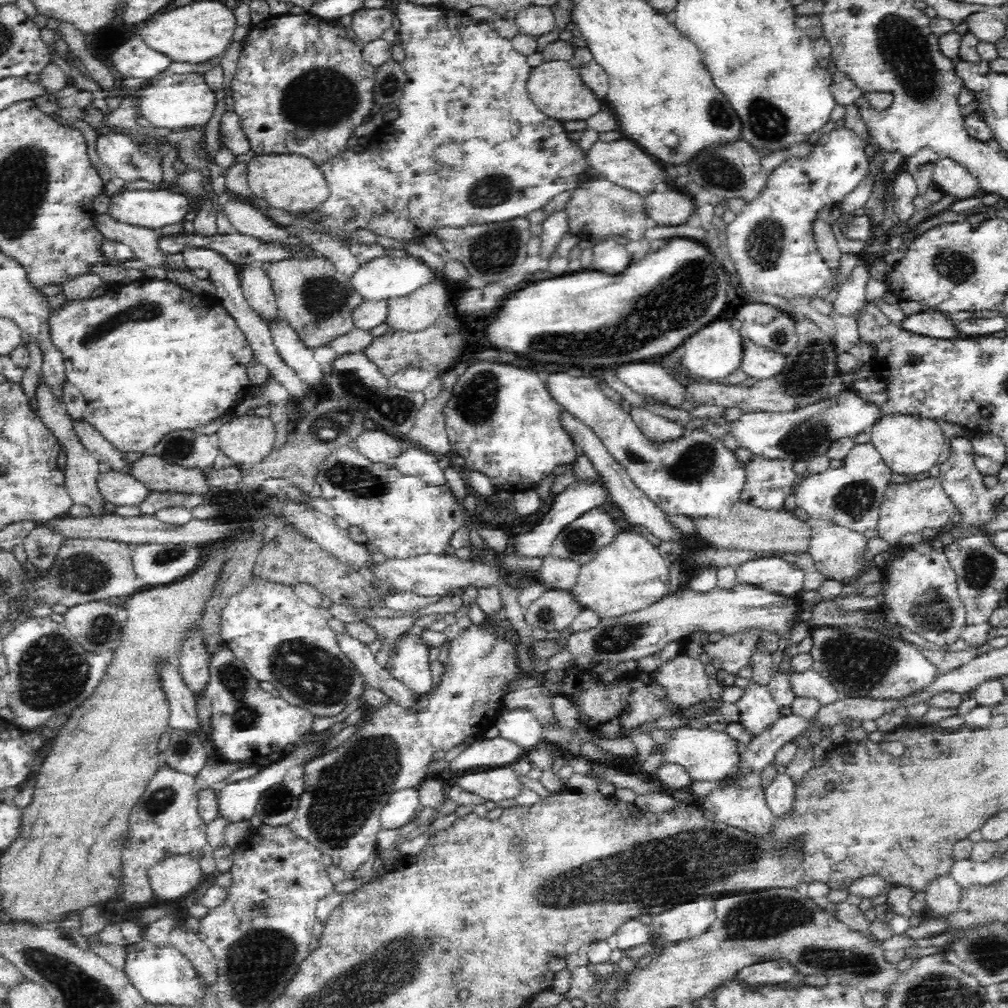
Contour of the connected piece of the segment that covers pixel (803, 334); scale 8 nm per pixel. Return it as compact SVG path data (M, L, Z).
M796 318L795 329L798 335L796 346L785 355L785 366L782 372L771 380L760 378L752 386L724 385L719 382L700 382L688 385L685 390L684 403L698 402L701 406L714 405L722 408L740 408L748 413L788 413L804 406L829 398L830 384L840 376L837 367L837 350L832 343L832 334L827 335L811 320Z

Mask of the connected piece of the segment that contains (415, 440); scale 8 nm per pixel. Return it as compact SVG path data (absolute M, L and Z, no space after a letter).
M442 390L433 400L425 404L414 417L414 428L403 437L406 443L412 442L414 447L422 451L438 454L453 452L445 426L444 408L448 404L453 390Z

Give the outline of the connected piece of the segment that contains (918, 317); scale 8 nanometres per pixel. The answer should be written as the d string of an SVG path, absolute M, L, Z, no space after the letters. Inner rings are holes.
M922 310L905 317L900 325L914 334L924 334L934 338L953 339L959 337L959 330L953 320L938 311Z

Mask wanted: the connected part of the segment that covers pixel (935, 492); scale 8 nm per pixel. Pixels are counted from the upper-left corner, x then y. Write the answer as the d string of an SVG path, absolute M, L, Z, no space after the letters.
M928 477L919 481L891 484L882 494L877 530L880 538L890 545L896 545L907 533L917 533L923 529L949 528L951 516L955 513L956 507L942 490L942 484L937 478Z

